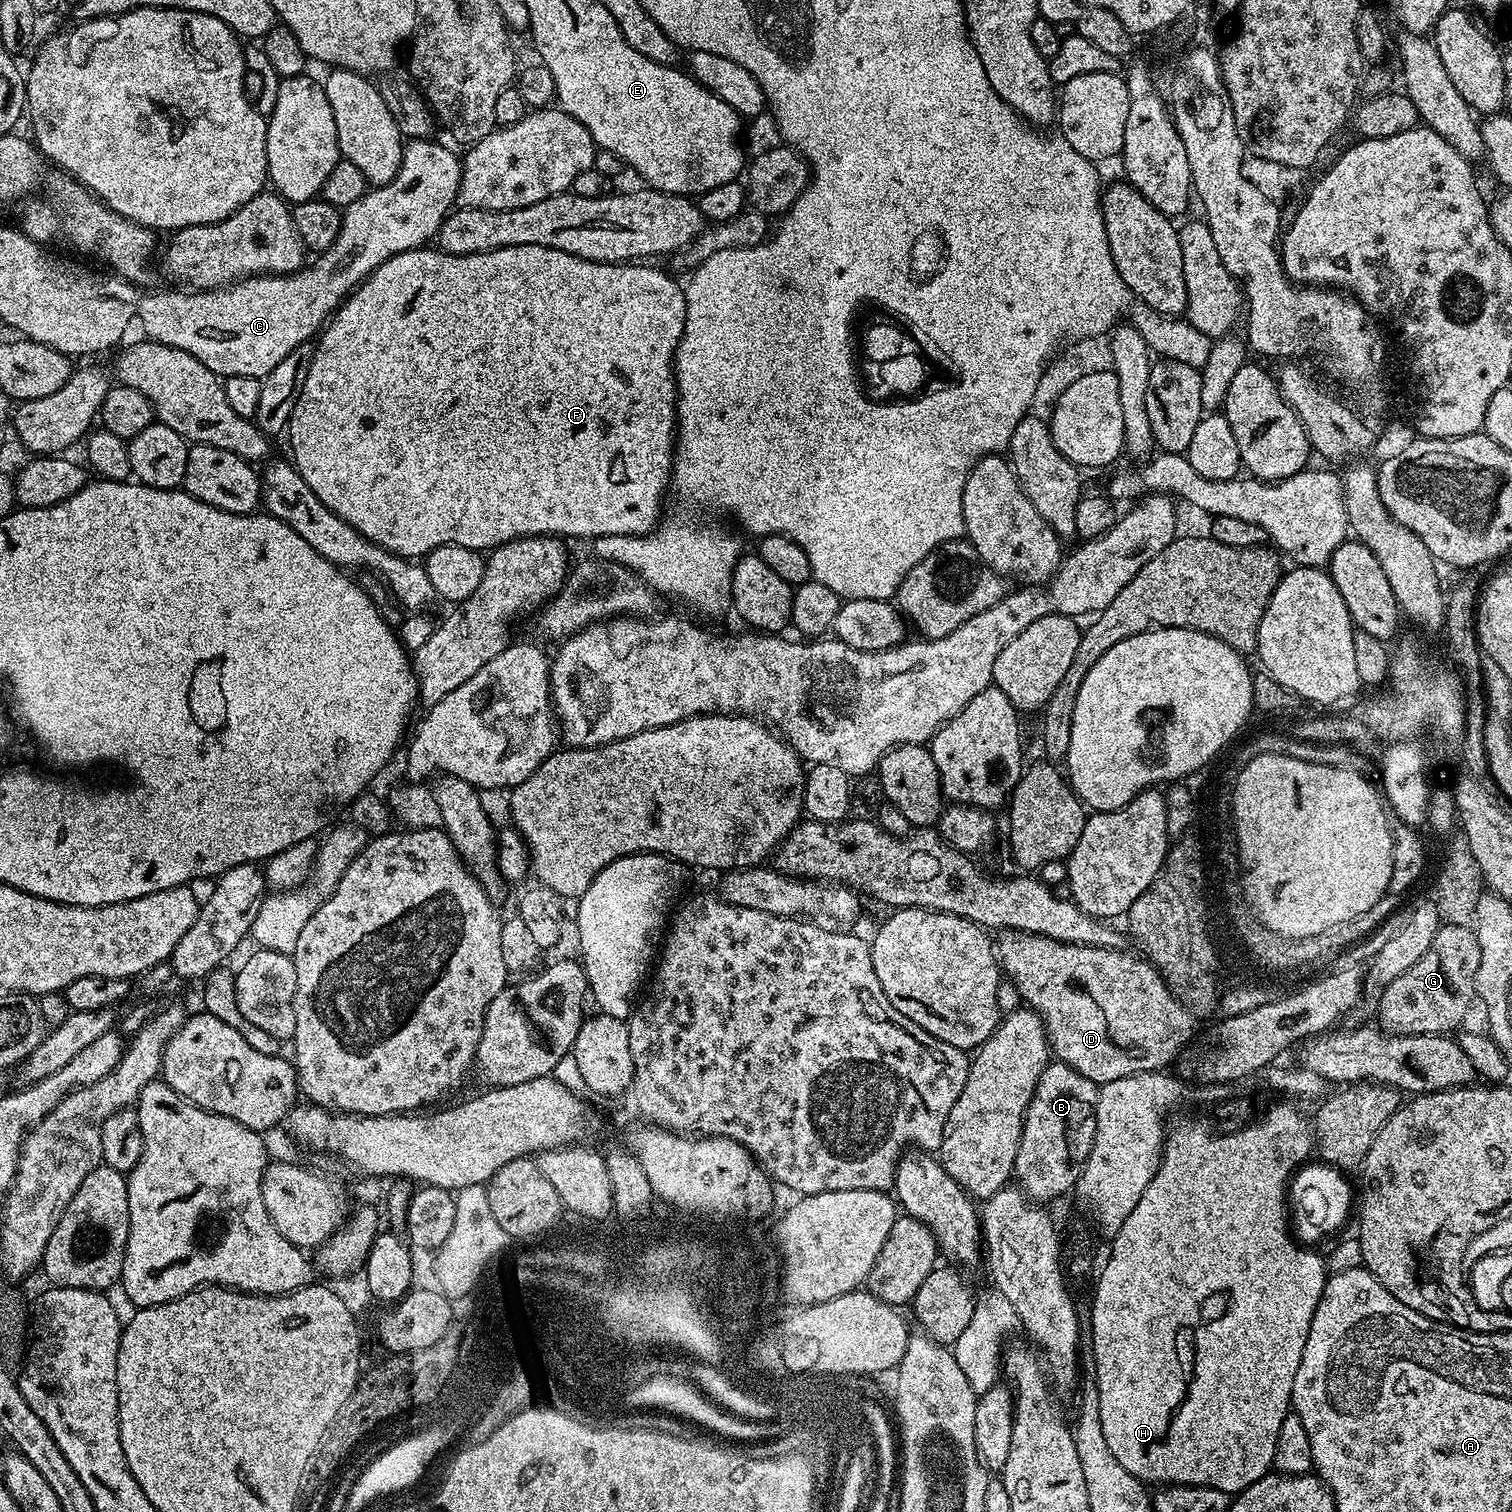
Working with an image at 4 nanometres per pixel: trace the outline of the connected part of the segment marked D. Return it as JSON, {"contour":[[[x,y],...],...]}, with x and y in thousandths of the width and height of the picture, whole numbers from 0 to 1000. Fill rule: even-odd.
{"contour":[[[664,615],[661,619],[657,626],[663,645],[673,653],[675,662],[688,672],[693,683],[695,698],[700,703],[706,704],[713,708],[713,710],[721,713],[726,718],[737,716],[737,713],[772,707],[778,700],[780,693],[788,689],[792,673],[778,661],[772,650],[767,646],[767,642],[759,634],[748,632],[746,628],[706,624],[681,616]]]}

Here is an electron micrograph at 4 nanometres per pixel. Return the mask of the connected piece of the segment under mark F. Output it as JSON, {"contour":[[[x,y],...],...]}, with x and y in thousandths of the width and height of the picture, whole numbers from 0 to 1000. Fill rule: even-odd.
{"contour":[[[278,163],[278,163],[277,163],[277,164],[272,164],[272,165],[271,165],[271,165],[271,165],[271,167],[267,167],[267,167],[266,167],[266,168],[261,168],[261,169],[260,169],[260,169],[259,169],[259,170],[258,170],[258,171],[257,171],[257,171],[257,171],[257,172],[256,172],[256,173],[255,173],[255,173],[253,173],[253,174],[252,174],[252,175],[251,175],[251,175],[250,175],[250,177],[249,177],[249,177],[249,177],[249,178],[247,178],[247,179],[247,179],[247,180],[245,180],[245,181],[245,181],[245,182],[243,182],[243,183],[243,183],[243,184],[241,184],[241,185],[241,185],[241,186],[240,186],[240,187],[239,187],[239,187],[238,187],[238,188],[237,188],[237,188],[235,188],[235,190],[235,190],[235,191],[234,191],[234,192],[233,192],[233,193],[233,193],[233,194],[232,194],[232,195],[231,195],[231,196],[230,196],[230,196],[229,196],[229,198],[228,198],[228,198],[228,198],[228,199],[227,199],[227,200],[226,200],[226,201],[225,201],[225,202],[224,202],[224,203],[224,203],[224,204],[222,204],[222,205],[222,205],[222,206],[221,206],[221,208],[220,208],[220,209],[220,209],[220,210],[219,210],[219,211],[218,211],[218,212],[217,212],[217,212],[216,212],[216,214],[216,214],[216,216],[215,216],[215,217],[214,217],[214,218],[214,218],[214,219],[212,219],[212,220],[212,220],[212,220],[211,220],[211,222],[210,222],[210,224],[210,224],[210,225],[209,225],[209,226],[208,226],[208,228],[208,228],[208,229],[207,229],[207,231],[206,231],[206,239],[206,239],[206,239],[205,239],[205,242],[204,242],[204,247],[203,247],[203,249],[202,249],[202,251],[202,251],[202,254],[201,254],[201,255],[200,255],[200,255],[199,255],[199,258],[198,258],[198,260],[198,260],[198,261],[196,261],[196,263],[196,263],[196,265],[195,265],[195,266],[194,266],[194,269],[194,269],[194,271],[193,271],[193,273],[192,273],[192,274],[192,274],[192,275],[191,275],[191,278],[190,278],[190,281],[190,281],[190,284],[189,284],[189,289],[190,289],[190,288],[190,288],[190,294],[191,294],[191,295],[192,295],[192,296],[193,296],[193,300],[192,300],[192,304],[192,304],[192,305],[193,305],[193,306],[194,306],[194,308],[194,308],[194,309],[195,309],[195,310],[196,310],[196,312],[196,312],[196,313],[197,313],[197,313],[200,313],[200,316],[200,316],[200,317],[201,317],[201,318],[202,318],[202,319],[202,319],[202,321],[205,321],[205,324],[208,324],[208,327],[210,327],[210,329],[211,329],[211,330],[212,330],[212,331],[212,331],[212,331],[213,331],[213,333],[214,333],[214,333],[215,333],[215,335],[216,335],[216,335],[217,335],[217,336],[218,336],[218,337],[218,337],[218,338],[219,338],[219,339],[220,339],[220,339],[220,339],[220,340],[221,340],[221,341],[222,341],[222,341],[223,341],[223,342],[224,342],[224,343],[226,343],[226,345],[229,345],[229,346],[229,346],[229,347],[231,347],[231,347],[231,347],[231,348],[233,348],[233,349],[233,349],[233,349],[234,349],[234,351],[237,351],[237,353],[239,353],[239,354],[240,354],[240,354],[241,354],[241,355],[242,355],[242,356],[243,356],[243,357],[244,357],[244,358],[245,358],[245,358],[247,358],[247,359],[248,359],[248,360],[249,360],[249,360],[250,360],[250,361],[253,361],[253,362],[253,362],[253,362],[255,362],[255,363],[255,363],[255,364],[257,364],[257,365],[260,365],[260,366],[261,366],[261,368],[266,368],[266,368],[268,368],[268,369],[280,369],[280,368],[282,368],[282,368],[282,368],[282,367],[283,367],[283,366],[284,366],[284,365],[285,365],[285,364],[286,364],[286,364],[287,364],[287,363],[288,363],[288,362],[288,362],[288,362],[291,362],[291,361],[295,361],[295,360],[296,360],[296,360],[302,360],[302,360],[303,360],[303,361],[306,361],[306,362],[310,362],[310,362],[312,362],[312,363],[314,363],[314,364],[325,364],[325,363],[326,363],[326,362],[328,362],[328,362],[329,362],[329,361],[330,361],[330,360],[334,360],[334,359],[335,359],[335,358],[337,358],[337,358],[338,358],[338,357],[342,357],[342,356],[343,356],[343,356],[345,356],[345,355],[346,355],[346,354],[367,354],[367,355],[368,355],[368,356],[376,356],[376,355],[376,355],[376,354],[379,354],[379,356],[380,356],[380,356],[381,356],[381,357],[389,357],[389,356],[390,356],[390,357],[389,357],[389,358],[392,358],[392,358],[393,358],[393,358],[394,358],[394,356],[396,356],[396,355],[396,355],[396,354],[425,354],[425,354],[427,354],[427,353],[428,353],[428,353],[429,353],[429,352],[431,352],[431,351],[431,351],[431,350],[432,350],[432,349],[433,349],[433,349],[435,349],[435,347],[435,347],[435,345],[436,345],[436,344],[437,344],[437,343],[437,343],[437,341],[437,341],[437,333],[438,333],[438,332],[438,332],[438,331],[439,331],[439,325],[440,325],[440,324],[441,324],[441,325],[442,325],[442,323],[443,323],[443,315],[444,315],[444,313],[444,313],[444,302],[445,302],[445,301],[446,301],[446,294],[446,294],[446,293],[447,293],[447,292],[448,292],[448,290],[448,290],[448,284],[448,284],[448,282],[447,282],[447,266],[448,266],[448,264],[448,264],[448,263],[448,263],[448,261],[447,261],[447,247],[446,247],[446,245],[446,245],[446,236],[446,236],[446,235],[447,235],[447,229],[448,229],[448,228],[448,228],[448,226],[449,226],[449,226],[450,226],[450,224],[450,224],[450,222],[451,222],[451,221],[452,221],[452,220],[452,220],[452,214],[453,214],[453,213],[454,213],[454,197],[453,197],[453,196],[452,196],[452,190],[452,190],[452,190],[450,190],[450,188],[449,188],[449,189],[448,189],[448,188],[447,188],[447,188],[446,188],[446,187],[446,187],[446,186],[444,186],[444,185],[444,185],[444,184],[443,184],[443,183],[442,183],[442,183],[441,183],[441,181],[440,181],[440,181],[439,181],[439,180],[438,180],[438,179],[438,179],[438,178],[437,178],[437,177],[428,177],[428,176],[427,176],[427,175],[426,175],[426,175],[428,175],[428,174],[426,174],[426,173],[411,173],[411,174],[409,174],[409,175],[396,175],[396,174],[396,174],[396,173],[393,173],[393,173],[392,173],[392,172],[386,172],[386,171],[385,171],[385,171],[382,171],[382,170],[382,170],[382,169],[380,169],[380,169],[380,169],[380,168],[374,168],[374,167],[374,167],[374,167],[372,167],[372,166],[372,166],[372,165],[366,165],[366,165],[366,165],[366,164],[364,164],[364,163],[364,163],[364,163],[337,163],[337,163],[337,163],[337,164],[330,164],[330,165],[329,165],[329,165],[324,165],[324,166],[323,166],[323,167],[317,167],[317,167],[316,167],[316,168],[308,168],[308,169],[308,169],[308,169],[301,169],[301,169],[300,169],[300,168],[298,168],[298,167],[297,167],[297,167],[292,167],[292,166],[290,166],[290,165],[289,165],[289,165],[288,165],[288,164],[288,164],[288,163],[286,163],[286,163]]]}

